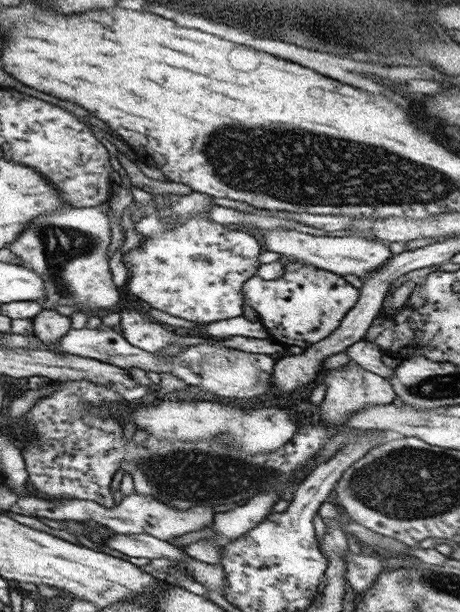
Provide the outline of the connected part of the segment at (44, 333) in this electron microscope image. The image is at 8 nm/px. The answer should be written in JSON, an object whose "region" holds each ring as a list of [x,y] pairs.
{"region":[[[41,308],[31,319],[31,329],[37,339],[40,339],[47,350],[62,354],[56,347],[56,341],[70,329],[70,319],[63,317],[54,308]]]}

